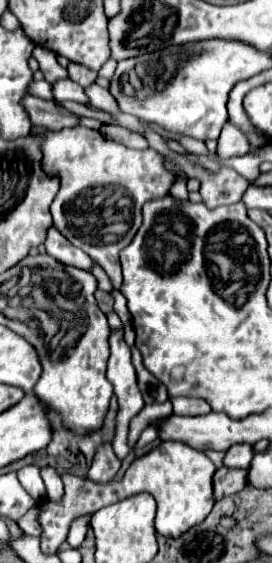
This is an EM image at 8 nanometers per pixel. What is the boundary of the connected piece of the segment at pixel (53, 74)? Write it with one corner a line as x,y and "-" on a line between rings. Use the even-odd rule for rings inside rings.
36,45
32,56
38,61
45,80
49,83
53,83
58,79
68,78
66,68
59,65
56,53
53,53
53,51
49,51
49,49

